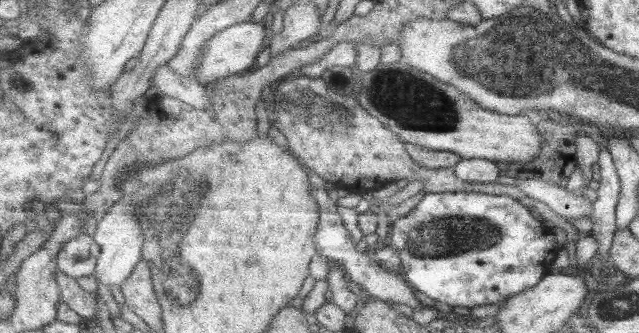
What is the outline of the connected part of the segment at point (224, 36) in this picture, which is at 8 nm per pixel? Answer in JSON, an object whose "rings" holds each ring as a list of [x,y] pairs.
{"rings":[[[267,20],[258,23],[240,23],[217,33],[205,46],[205,58],[199,68],[199,77],[197,78],[201,79],[203,85],[209,86],[211,81],[220,81],[232,75],[239,75],[239,73],[255,67],[259,61],[259,53],[269,45],[270,35],[271,31]]]}

